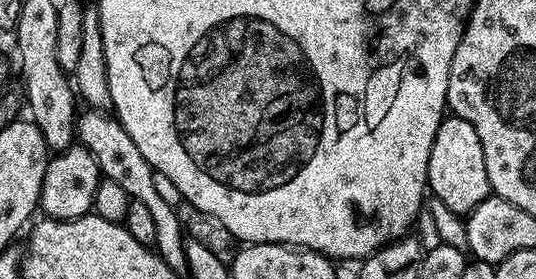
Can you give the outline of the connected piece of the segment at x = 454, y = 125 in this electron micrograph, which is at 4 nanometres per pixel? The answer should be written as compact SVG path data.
M446 116L435 135L429 160L428 192L433 193L453 213L468 215L483 199L491 195L487 179L487 163L483 163L483 143L475 135L475 127L461 117Z

